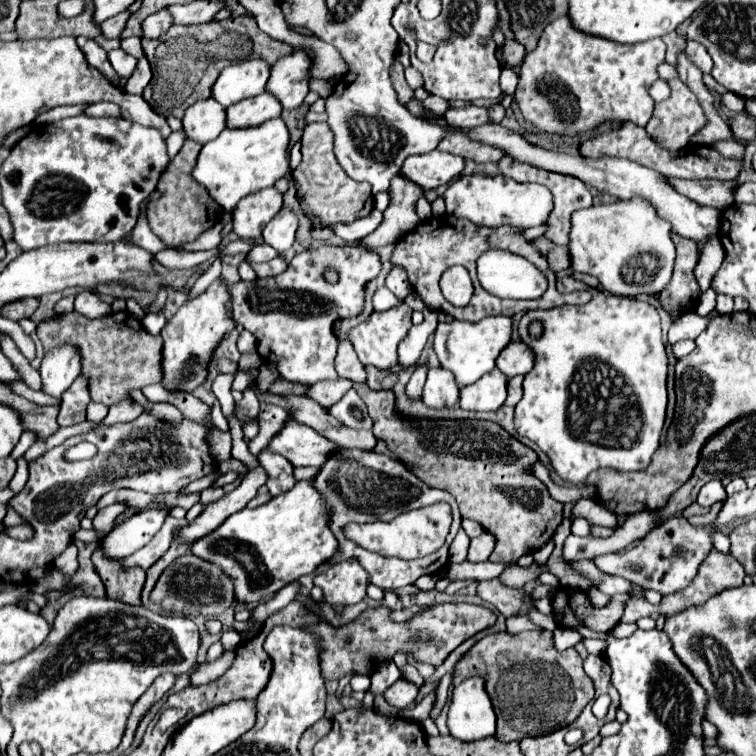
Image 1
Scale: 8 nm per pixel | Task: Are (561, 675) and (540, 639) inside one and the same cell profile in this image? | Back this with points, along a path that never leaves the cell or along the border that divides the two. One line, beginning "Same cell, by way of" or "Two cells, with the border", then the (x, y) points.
Same cell, by way of (539, 664)

